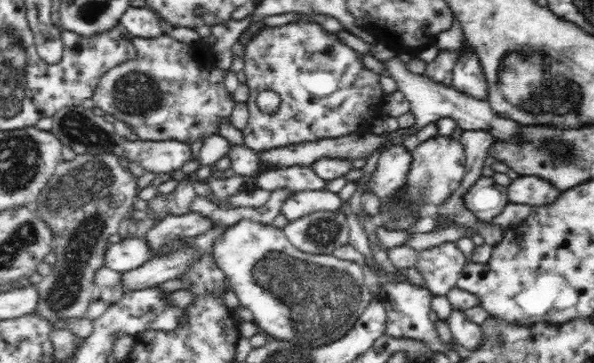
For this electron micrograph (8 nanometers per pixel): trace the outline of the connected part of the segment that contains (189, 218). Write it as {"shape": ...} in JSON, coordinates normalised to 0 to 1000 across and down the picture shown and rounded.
{"shape":[[[318,584],[306,592],[281,590],[276,603],[246,642],[246,664],[253,697],[261,708],[274,672],[298,661],[298,656],[330,653],[347,642],[355,625],[360,625],[364,612],[352,598],[340,595],[335,587]]]}

